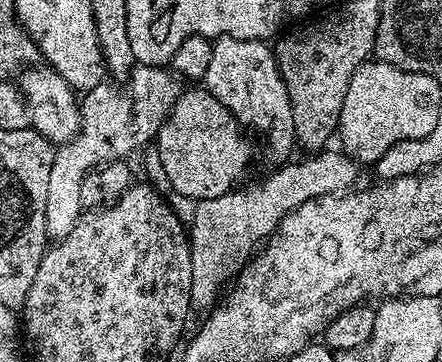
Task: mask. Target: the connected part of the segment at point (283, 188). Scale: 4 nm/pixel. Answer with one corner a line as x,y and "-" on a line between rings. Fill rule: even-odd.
339,152
327,153
316,153
307,157
309,159
305,162
291,160
280,165
283,167
275,175
249,194
222,194
216,198
202,199
196,205
199,207
195,210
191,226
189,222
191,305
196,311
210,311
220,301
224,293
223,281
236,277
237,270
234,270
234,266
242,267
252,257
256,247
266,243
278,231
287,214
293,213
309,200
324,198
327,194
339,194
344,189
344,155

